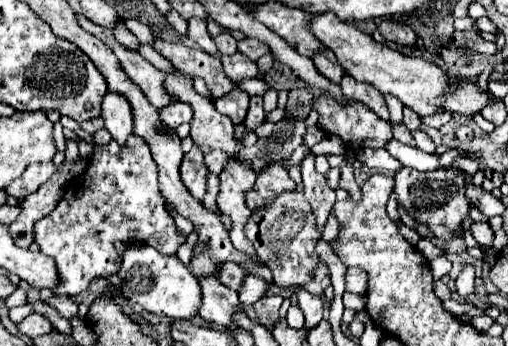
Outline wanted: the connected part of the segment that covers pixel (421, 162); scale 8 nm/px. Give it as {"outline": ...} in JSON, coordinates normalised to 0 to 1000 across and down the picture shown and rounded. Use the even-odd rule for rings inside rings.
{"outline":[[[770,402],[758,419],[758,431],[766,436],[770,454],[778,454],[781,465],[789,465],[789,477],[797,477],[797,483],[809,483],[809,488],[821,488],[821,494],[856,494],[856,488],[868,488],[860,442],[848,442],[848,448],[833,442],[829,431],[809,425],[809,419],[793,419],[781,402]]]}

